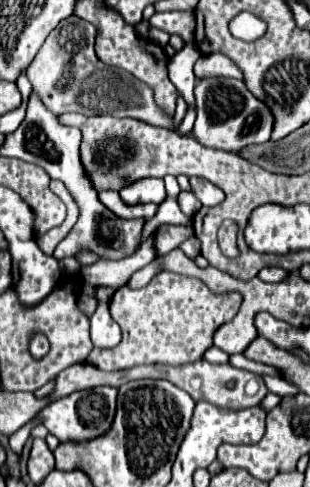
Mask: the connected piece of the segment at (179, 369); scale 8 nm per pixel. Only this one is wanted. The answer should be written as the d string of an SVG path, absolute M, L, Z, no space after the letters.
M206 360L186 364L186 366L136 366L136 368L112 372L112 386L120 388L122 384L126 384L130 380L142 380L142 378L164 378L164 380L172 382L174 386L182 388L184 392L188 392L196 402L206 400L210 404L216 404L220 408L230 408L230 410L256 406L268 394L268 388L266 388L262 376L248 372L248 370L234 368L230 364L210 364Z

